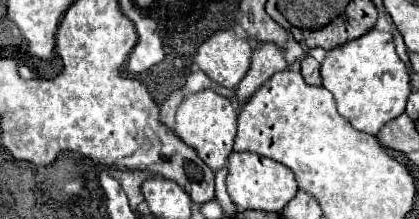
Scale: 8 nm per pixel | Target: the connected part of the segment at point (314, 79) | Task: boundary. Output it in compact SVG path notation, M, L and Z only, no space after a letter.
M304 57L300 61L300 65L302 65L302 77L310 85L322 85L322 79L320 79L320 63L314 57Z

